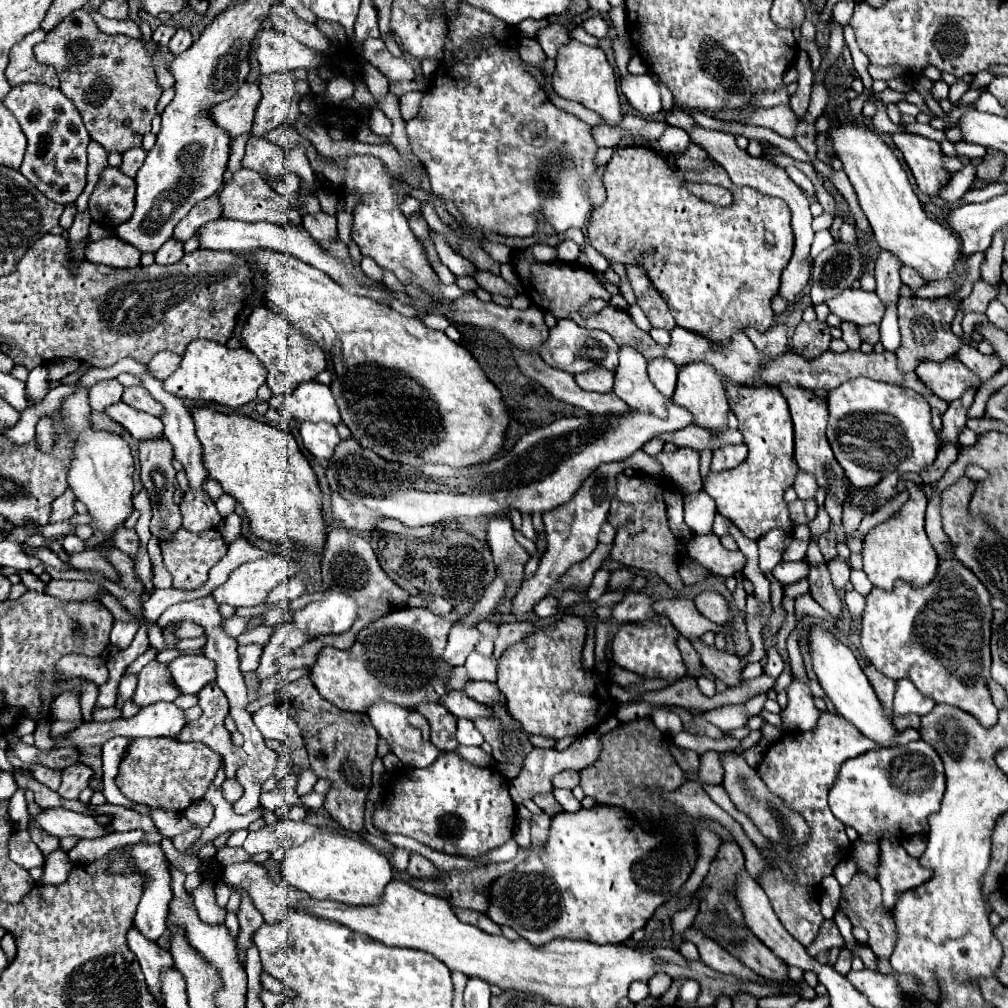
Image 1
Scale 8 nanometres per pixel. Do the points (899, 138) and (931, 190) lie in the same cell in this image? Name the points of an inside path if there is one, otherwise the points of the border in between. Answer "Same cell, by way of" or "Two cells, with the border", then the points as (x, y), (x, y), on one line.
Same cell, by way of (927, 167)

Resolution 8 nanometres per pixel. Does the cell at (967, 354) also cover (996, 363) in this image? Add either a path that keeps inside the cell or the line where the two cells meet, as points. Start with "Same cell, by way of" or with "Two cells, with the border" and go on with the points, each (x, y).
Same cell, by way of (982, 362)

